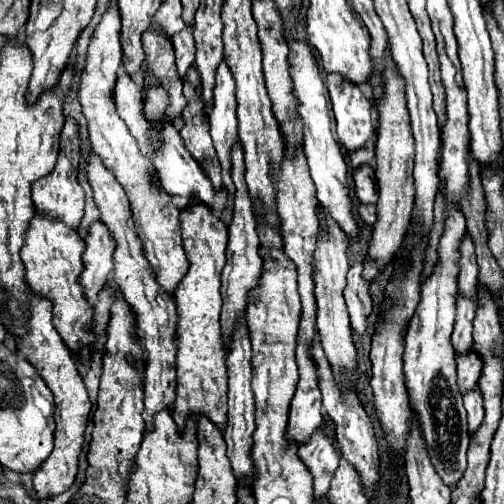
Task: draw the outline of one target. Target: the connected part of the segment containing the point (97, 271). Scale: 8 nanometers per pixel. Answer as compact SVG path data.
M94 222L84 236L84 272L80 284L88 300L94 300L100 288L106 282L106 276L112 272L112 254L114 254L114 236L110 234L104 222Z

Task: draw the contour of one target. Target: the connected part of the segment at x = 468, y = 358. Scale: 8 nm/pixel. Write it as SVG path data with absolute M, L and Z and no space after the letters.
M472 346L470 354L456 356L456 364L458 364L458 386L460 386L460 392L464 394L476 386L482 372L482 358Z

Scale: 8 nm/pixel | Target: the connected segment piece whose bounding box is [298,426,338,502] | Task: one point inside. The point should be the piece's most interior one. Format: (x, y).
(319, 456)

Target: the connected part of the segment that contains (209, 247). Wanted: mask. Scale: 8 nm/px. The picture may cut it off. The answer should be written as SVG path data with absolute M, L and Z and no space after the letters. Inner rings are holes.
M194 204L182 210L182 240L184 250L190 262L190 268L178 288L174 290L178 302L178 388L174 400L174 422L182 426L186 422L186 414L190 418L198 418L198 414L206 414L212 422L222 430L226 426L226 390L228 390L228 374L226 374L226 350L222 350L222 334L220 334L220 274L226 258L228 230L218 216L208 206Z

